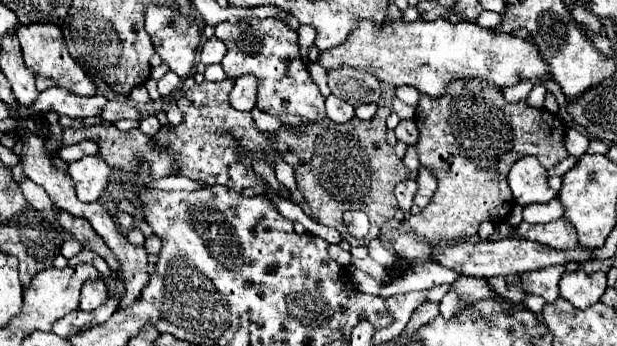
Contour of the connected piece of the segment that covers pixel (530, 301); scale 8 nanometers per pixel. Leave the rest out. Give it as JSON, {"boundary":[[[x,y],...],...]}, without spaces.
{"boundary":[[[526,293],[523,304],[526,305],[532,312],[537,314],[536,316],[540,323],[546,325],[544,319],[542,318],[542,308],[546,304],[546,301],[542,297]]]}

